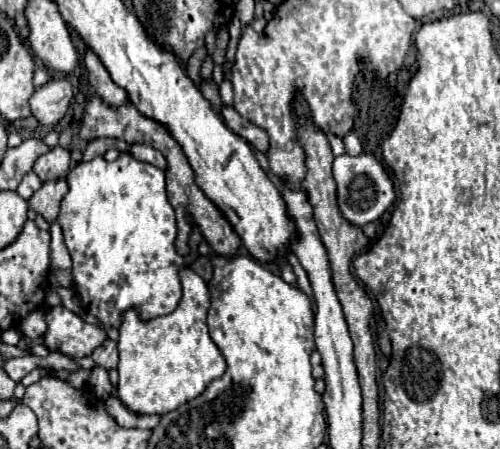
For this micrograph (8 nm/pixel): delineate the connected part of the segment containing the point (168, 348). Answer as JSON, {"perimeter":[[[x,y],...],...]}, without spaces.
{"perimeter":[[[180,268],[182,300],[168,316],[142,320],[136,310],[126,310],[120,324],[118,398],[136,414],[168,414],[180,404],[200,396],[206,386],[226,372],[226,362],[212,342],[206,324],[210,292],[192,270]]]}

